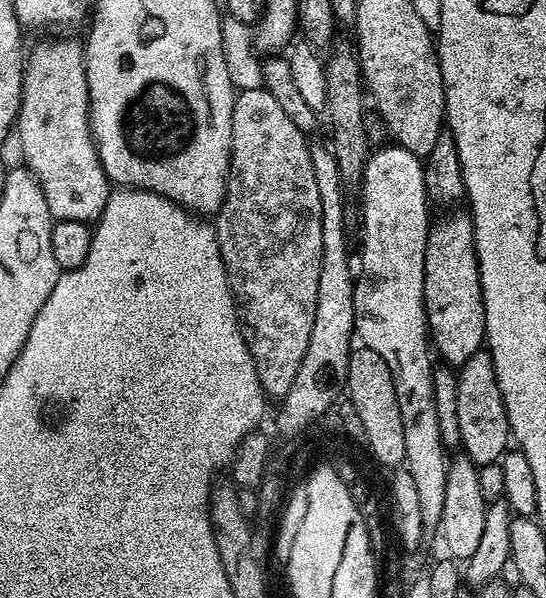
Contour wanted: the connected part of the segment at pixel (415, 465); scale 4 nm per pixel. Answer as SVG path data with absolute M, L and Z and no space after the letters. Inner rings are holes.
M387 144L381 150L373 149L367 157L364 168L364 179L362 189L362 199L364 198L364 235L360 238L360 270L358 266L358 277L355 279L353 288L354 302L354 326L355 337L359 339L363 345L369 346L374 352L378 352L378 356L382 356L382 360L386 360L386 368L390 368L390 372L394 376L394 388L398 396L398 412L402 412L402 432L406 436L406 456L402 463L403 469L410 472L411 478L414 479L414 492L418 492L418 508L420 509L420 521L425 527L439 527L440 517L442 516L442 503L446 500L446 476L448 475L449 455L446 453L446 447L442 440L442 432L438 432L438 412L434 412L434 380L432 379L432 371L434 369L433 351L430 349L430 335L428 333L428 318L424 315L424 253L426 252L426 244L428 243L428 228L430 225L430 217L428 218L428 210L430 211L430 203L428 201L428 191L424 189L424 168L421 159L415 158L410 152L406 152L406 148L395 144Z

